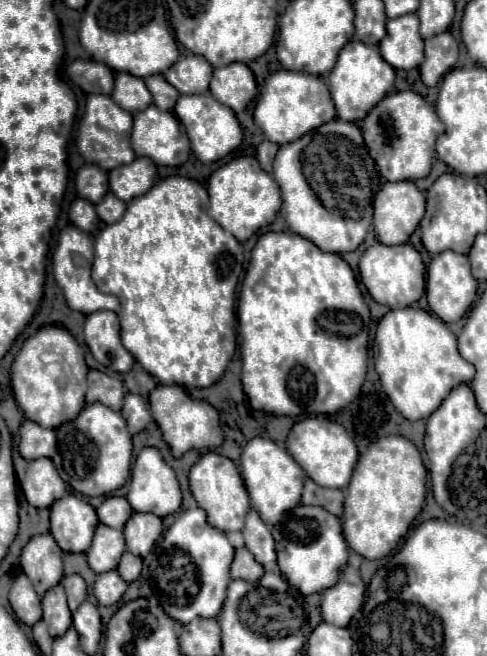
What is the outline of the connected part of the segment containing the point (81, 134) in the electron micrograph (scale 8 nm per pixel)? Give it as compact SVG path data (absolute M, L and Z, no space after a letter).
M89 94L85 116L77 130L77 148L87 163L111 170L135 160L133 148L129 146L129 130L133 128L133 114L121 110L111 96L105 94Z

